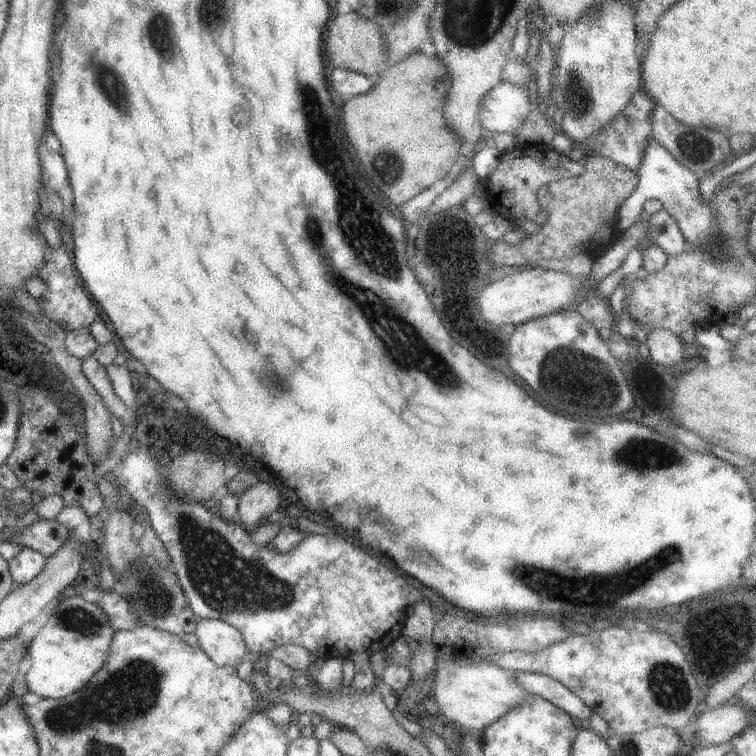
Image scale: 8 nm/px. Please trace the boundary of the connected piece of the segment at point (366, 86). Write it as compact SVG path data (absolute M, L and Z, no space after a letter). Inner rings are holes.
M341 68L327 69L326 80L331 94L337 94L337 98L343 101L358 94L365 94L375 84L375 79Z

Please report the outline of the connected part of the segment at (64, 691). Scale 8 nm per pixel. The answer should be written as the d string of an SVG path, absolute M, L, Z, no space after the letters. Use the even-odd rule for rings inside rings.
M80 596L61 597L50 605L50 614L27 646L30 666L25 672L25 686L40 698L62 699L83 688L105 664L109 643L115 630L95 603Z

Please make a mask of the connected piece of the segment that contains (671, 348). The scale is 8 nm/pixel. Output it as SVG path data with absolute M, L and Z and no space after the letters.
M650 329L646 332L645 346L655 364L671 366L681 360L682 345L680 337L669 330Z

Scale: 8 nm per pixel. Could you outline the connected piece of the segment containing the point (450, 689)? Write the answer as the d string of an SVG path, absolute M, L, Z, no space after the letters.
M443 655L434 662L429 694L437 706L435 715L444 721L442 724L452 733L456 730L481 732L488 724L531 696L527 690L523 690L523 686L517 684L509 669L485 662L459 666L449 662Z

